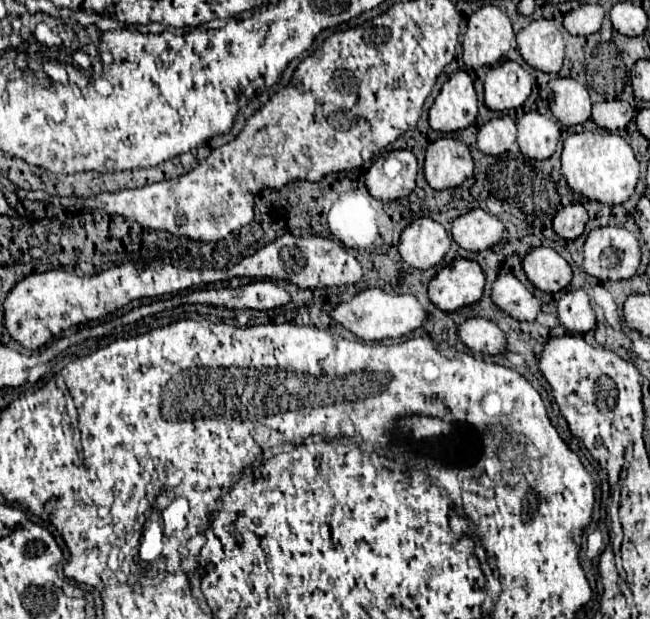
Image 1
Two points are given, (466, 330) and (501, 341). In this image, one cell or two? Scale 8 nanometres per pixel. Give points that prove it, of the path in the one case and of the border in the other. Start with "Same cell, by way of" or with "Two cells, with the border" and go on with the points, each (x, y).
Same cell, by way of (483, 336)

